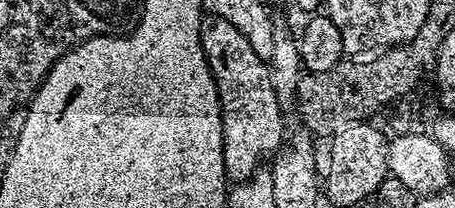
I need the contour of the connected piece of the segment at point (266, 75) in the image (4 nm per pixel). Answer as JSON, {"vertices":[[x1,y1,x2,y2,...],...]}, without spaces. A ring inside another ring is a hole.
{"vertices":[[214,19,202,30,202,50,218,88,222,104,222,146,227,178,237,183,258,172,262,161,273,158,284,144,284,133,278,126,280,106,272,87,269,64,252,51,252,43,232,23]]}

